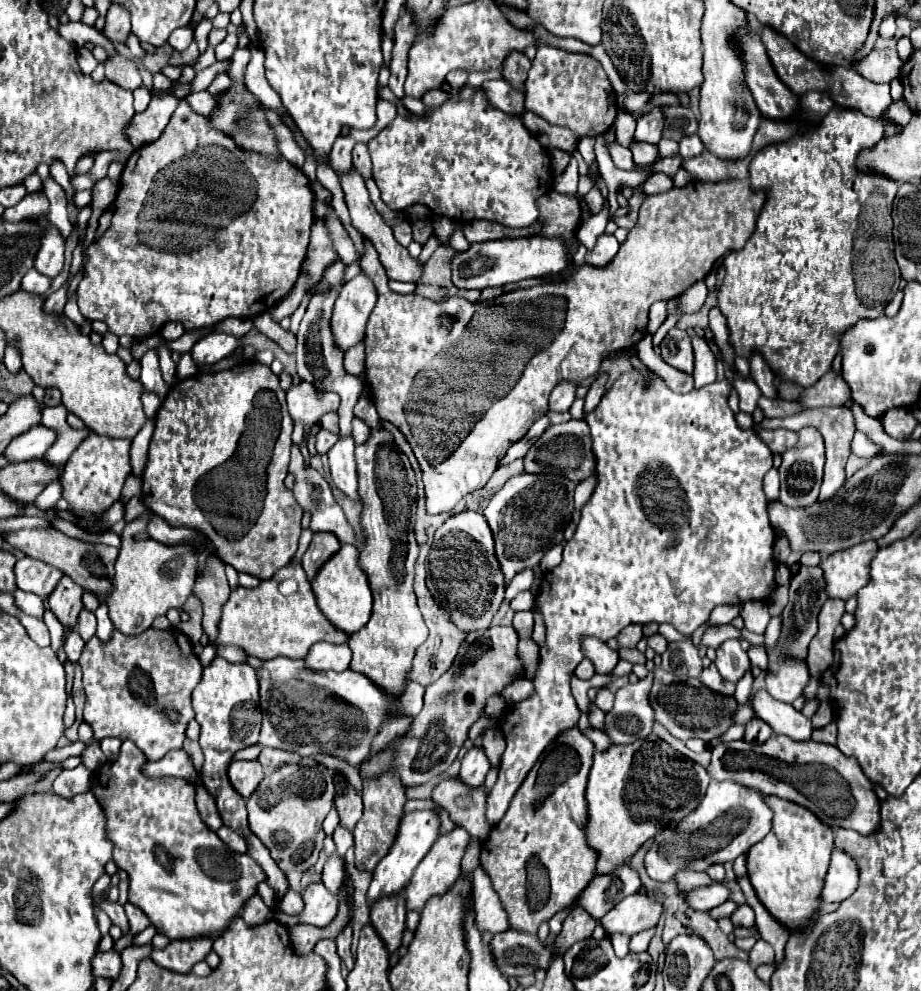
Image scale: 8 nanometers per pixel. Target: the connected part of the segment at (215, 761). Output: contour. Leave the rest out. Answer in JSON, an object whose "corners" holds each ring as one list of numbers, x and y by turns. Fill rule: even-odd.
{"corners":[[215,657,209,667,205,667,203,677,199,685,193,689,193,709,195,709,195,719,201,725,201,737,199,745,205,753,205,765,203,765,203,779,219,779,221,775,215,773,227,773,229,763,233,761,235,753,239,749,245,749,249,745,257,743,259,737,259,727,261,727,261,705,259,705,259,681,257,673,253,667,247,663,229,663,223,657]]}

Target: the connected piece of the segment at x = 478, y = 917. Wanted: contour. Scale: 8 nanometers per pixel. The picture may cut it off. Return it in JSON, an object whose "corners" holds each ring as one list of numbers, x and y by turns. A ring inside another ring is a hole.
{"corners":[[477,867,471,875,473,881,473,907,475,907,475,923,481,929,481,933,499,933,509,929,507,915,503,913,503,907,499,903,497,893,491,887,491,881,487,873]]}

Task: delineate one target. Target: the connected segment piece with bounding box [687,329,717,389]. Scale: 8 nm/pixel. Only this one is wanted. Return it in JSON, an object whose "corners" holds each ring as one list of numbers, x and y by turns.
{"corners":[[693,329,687,331,693,339,693,349,695,349,695,371,693,371,693,379,695,379,695,389,709,385,717,379,717,359,711,353,709,345,705,339,697,337]]}

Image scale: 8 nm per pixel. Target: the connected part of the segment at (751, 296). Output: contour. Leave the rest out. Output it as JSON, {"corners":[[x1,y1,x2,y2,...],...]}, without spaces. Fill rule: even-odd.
{"corners":[[833,107,817,125,809,127,801,135,793,135,791,139,787,139,783,143,773,143,773,145,763,147,761,151,755,153,755,157,749,163,751,189,765,191,765,205,761,207,761,211,757,215,757,227,753,231,753,235,749,237,749,241,745,243,745,247,739,249,739,251,731,251,723,261,727,275,725,275,725,279,719,287,719,293,717,293,719,309,727,317,729,331,731,331,729,341,735,347,737,355,749,357,753,351,761,351,763,357,767,359,767,363,771,365,771,369,779,377,783,377,783,379,787,377,789,381,795,381,801,387,815,385,829,371,831,361,837,355,841,335,861,317,881,317,887,303,893,299,893,295,899,289,901,273,899,273,899,267,897,267,897,261,895,261,895,255,893,255,893,239,891,239,891,227,893,227,891,205,893,205,893,199,897,195,899,183,889,181,887,177,881,177,879,173,857,169,857,155,865,149,873,149,877,145,877,141,881,141,881,135,883,135,881,133,881,123,865,117,859,109]]}

